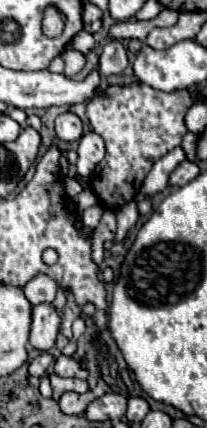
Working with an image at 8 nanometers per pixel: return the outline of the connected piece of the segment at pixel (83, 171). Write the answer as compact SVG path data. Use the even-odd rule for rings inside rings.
M96 132L84 134L78 144L78 174L88 178L92 170L98 166L98 162L104 158L104 154L104 140Z

